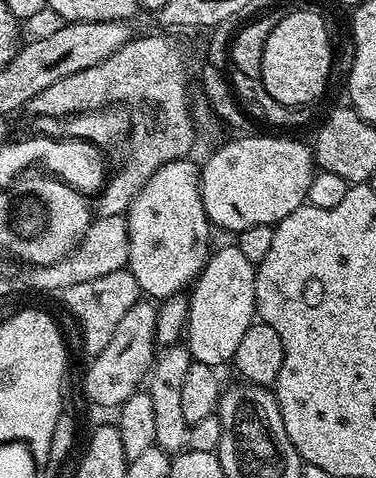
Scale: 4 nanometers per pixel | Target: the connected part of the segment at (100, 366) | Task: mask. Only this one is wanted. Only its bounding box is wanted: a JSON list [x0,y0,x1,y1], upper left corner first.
[84,301,158,409]

